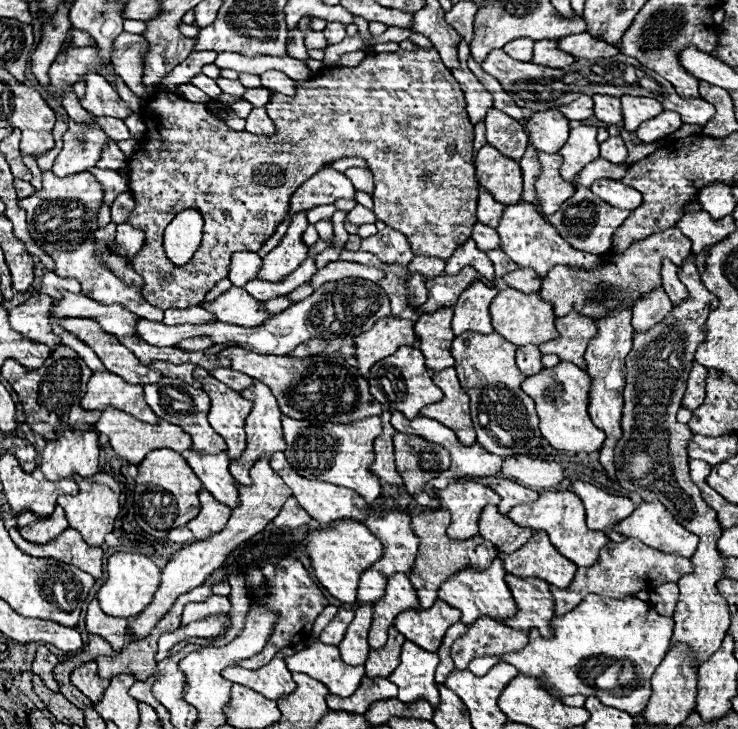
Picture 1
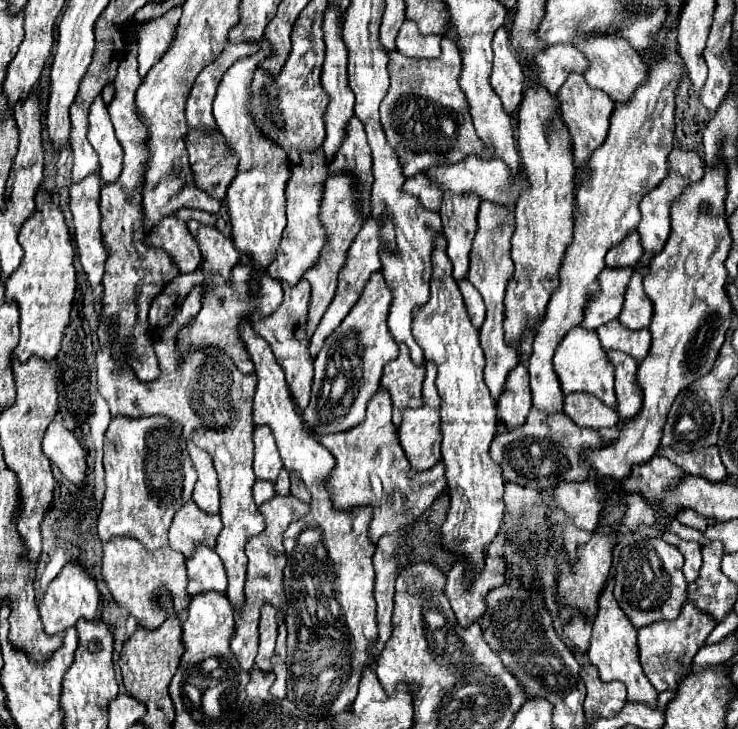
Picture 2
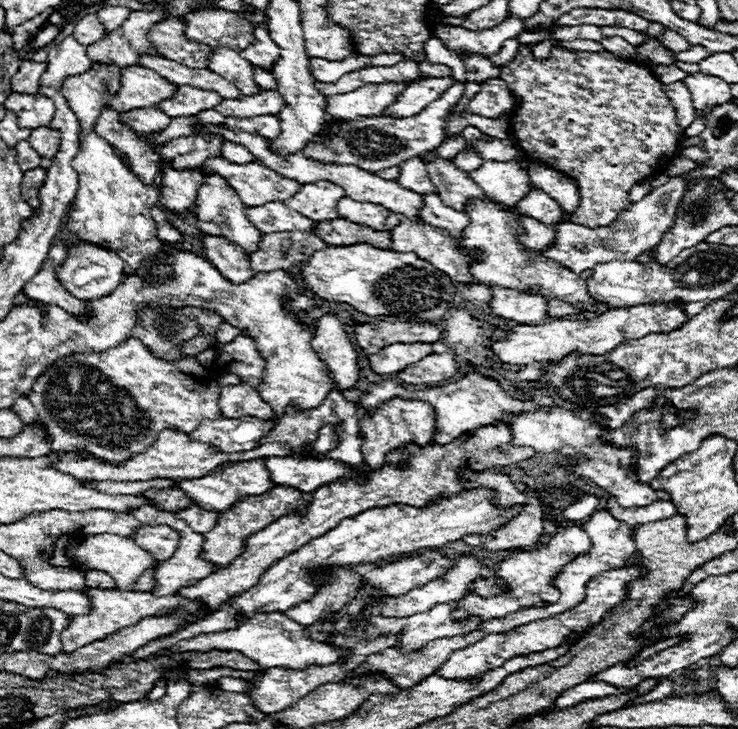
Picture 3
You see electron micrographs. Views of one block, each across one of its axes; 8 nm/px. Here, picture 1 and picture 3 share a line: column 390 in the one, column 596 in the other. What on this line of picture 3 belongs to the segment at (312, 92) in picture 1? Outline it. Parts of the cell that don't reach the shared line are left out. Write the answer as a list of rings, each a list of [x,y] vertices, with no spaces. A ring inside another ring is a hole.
[[[520,46],[518,48],[518,54],[514,56],[512,62],[508,62],[506,66],[502,66],[502,76],[508,84],[508,88],[518,96],[518,104],[516,104],[516,118],[512,114],[510,118],[510,130],[512,130],[512,138],[516,140],[518,148],[532,160],[540,160],[544,164],[548,164],[550,168],[556,168],[564,174],[568,174],[570,178],[576,178],[576,184],[580,186],[580,206],[572,212],[572,214],[564,214],[564,222],[574,222],[574,224],[580,224],[580,226],[588,226],[588,228],[598,228],[598,226],[608,226],[610,222],[614,222],[618,218],[618,214],[630,204],[628,200],[628,192],[634,184],[654,176],[654,174],[660,174],[664,170],[664,164],[662,164],[662,158],[672,158],[680,146],[680,138],[684,134],[684,130],[678,126],[678,120],[676,120],[676,110],[670,102],[670,98],[666,96],[664,88],[662,88],[662,82],[658,82],[652,74],[652,70],[646,66],[646,64],[638,64],[638,62],[632,62],[632,60],[622,60],[618,56],[614,56],[612,52],[572,52],[572,50],[564,50],[564,48],[558,48],[554,46],[550,50],[550,56],[546,60],[536,60],[532,56],[532,46]]]

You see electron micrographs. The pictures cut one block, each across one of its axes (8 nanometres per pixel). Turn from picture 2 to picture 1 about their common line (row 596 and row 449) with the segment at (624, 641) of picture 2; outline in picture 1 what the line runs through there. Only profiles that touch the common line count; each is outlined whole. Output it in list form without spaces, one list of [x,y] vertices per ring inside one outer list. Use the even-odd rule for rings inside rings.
[[[622,308],[622,310],[614,310],[614,314],[606,314],[606,318],[598,318],[596,328],[598,334],[596,338],[590,340],[588,350],[584,354],[586,360],[586,370],[592,378],[592,386],[590,386],[590,418],[592,422],[606,432],[606,440],[600,448],[600,464],[604,466],[604,470],[608,472],[608,478],[612,482],[616,482],[614,476],[614,446],[618,442],[618,438],[622,438],[622,428],[620,428],[620,416],[622,416],[622,390],[624,390],[624,360],[632,350],[632,334],[634,328],[630,324],[632,320],[632,310],[630,308]]]

